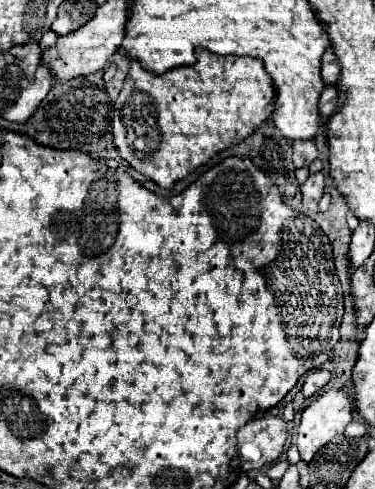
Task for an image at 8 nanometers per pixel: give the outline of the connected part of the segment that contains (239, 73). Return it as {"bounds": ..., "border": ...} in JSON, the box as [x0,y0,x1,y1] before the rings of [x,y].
{"bounds":[112,49,276,189],"border":[[[196,49],[198,61],[194,65],[176,67],[164,75],[142,71],[140,63],[130,63],[130,73],[116,99],[112,119],[112,145],[132,169],[154,181],[162,189],[172,189],[178,181],[188,177],[200,165],[206,165],[214,155],[242,143],[246,137],[266,123],[276,109],[274,81],[264,69],[264,63],[254,57],[216,55],[206,49]]]}

